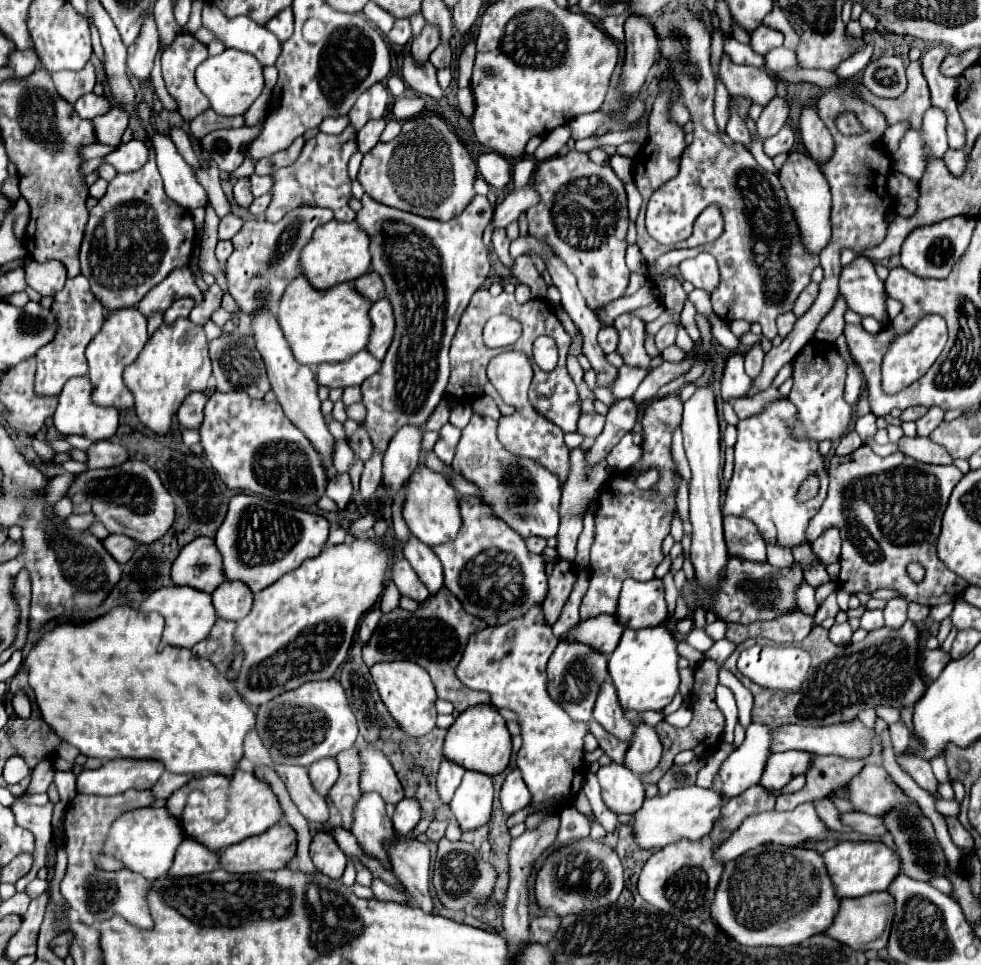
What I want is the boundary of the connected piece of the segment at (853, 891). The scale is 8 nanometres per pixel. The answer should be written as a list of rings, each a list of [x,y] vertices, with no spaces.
[[[841,841],[823,853],[823,861],[829,867],[837,897],[863,897],[865,893],[885,891],[899,873],[899,857],[879,841]]]

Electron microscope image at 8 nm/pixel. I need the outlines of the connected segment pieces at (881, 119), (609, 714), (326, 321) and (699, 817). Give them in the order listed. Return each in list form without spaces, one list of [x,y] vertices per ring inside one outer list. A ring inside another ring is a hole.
[[[839,87],[839,89],[829,89],[821,95],[821,99],[817,101],[817,113],[821,117],[821,121],[827,125],[827,129],[831,131],[833,139],[835,139],[835,153],[833,157],[819,165],[825,179],[829,181],[831,187],[831,195],[833,195],[833,207],[831,207],[831,239],[829,245],[819,253],[821,257],[821,267],[825,271],[825,279],[821,281],[821,291],[817,301],[811,305],[811,309],[797,319],[793,331],[789,333],[787,339],[783,339],[783,343],[779,347],[773,347],[767,355],[765,355],[765,363],[763,369],[759,373],[757,379],[753,379],[753,395],[765,391],[767,387],[771,387],[775,375],[779,373],[779,369],[789,363],[801,349],[801,345],[805,345],[805,341],[811,341],[811,337],[817,331],[817,325],[821,323],[821,319],[831,311],[835,297],[837,297],[837,283],[839,283],[839,275],[841,275],[841,251],[843,249],[859,249],[865,251],[869,247],[879,245],[885,235],[887,235],[887,215],[891,211],[891,205],[895,205],[895,199],[891,199],[889,191],[887,191],[887,177],[891,171],[891,157],[889,153],[883,149],[883,143],[879,143],[879,139],[883,137],[885,129],[889,127],[889,123],[885,121],[885,115],[873,107],[867,105],[865,99],[861,99],[861,95],[855,89],[847,89],[847,87]],[[841,113],[853,113],[857,119],[861,119],[861,125],[865,129],[865,133],[861,135],[853,135],[847,137],[841,131],[835,129],[835,119]]]
[[[605,681],[605,685],[601,685],[601,695],[597,695],[597,705],[593,709],[593,719],[597,723],[601,723],[601,727],[605,731],[609,731],[611,735],[619,737],[619,739],[633,739],[633,731],[635,725],[631,725],[617,701],[617,691],[613,689],[611,681]]]
[[[299,275],[285,289],[279,301],[277,321],[293,351],[293,357],[297,357],[297,363],[315,367],[319,363],[345,361],[353,357],[353,353],[365,349],[371,333],[369,307],[371,301],[365,301],[365,297],[355,293],[351,283],[341,283],[327,291],[317,291],[309,287],[303,275]]]
[[[697,785],[673,789],[673,793],[667,793],[663,797],[657,795],[653,799],[645,799],[643,807],[633,813],[629,827],[633,829],[633,839],[641,849],[661,849],[681,837],[695,841],[711,833],[715,819],[721,817],[723,803],[725,799],[713,789],[703,789]]]

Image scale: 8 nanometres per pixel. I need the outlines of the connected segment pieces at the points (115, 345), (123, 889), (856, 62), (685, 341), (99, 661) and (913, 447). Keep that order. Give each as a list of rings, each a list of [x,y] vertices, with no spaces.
[[[121,309],[107,315],[105,325],[87,345],[87,361],[89,361],[89,379],[95,385],[93,401],[103,407],[127,409],[133,407],[133,395],[123,383],[123,369],[137,359],[141,349],[147,343],[147,319],[137,313],[137,309]]]
[[[131,789],[113,797],[77,795],[69,803],[67,813],[65,813],[65,825],[63,825],[65,839],[67,839],[65,845],[67,845],[67,855],[69,855],[69,867],[67,867],[65,879],[61,881],[61,895],[65,895],[69,907],[77,913],[81,923],[95,925],[95,923],[111,919],[113,915],[121,915],[125,921],[129,921],[135,927],[141,927],[141,929],[153,927],[153,917],[147,905],[147,895],[153,883],[129,869],[99,871],[93,863],[93,859],[101,855],[103,839],[113,819],[117,819],[125,811],[131,811],[137,807],[149,807],[151,801],[155,801],[151,791]]]
[[[867,45],[861,51],[857,51],[853,57],[845,59],[833,73],[841,79],[853,79],[857,73],[861,73],[871,63],[871,55],[873,55],[873,47]]]
[[[683,327],[677,331],[675,344],[688,355],[693,350],[694,342]]]
[[[117,607],[117,609],[109,611],[107,615],[95,619],[91,623],[83,623],[83,625],[63,623],[63,625],[57,625],[51,633],[45,633],[43,639],[31,649],[31,653],[27,657],[31,689],[35,691],[41,715],[63,741],[71,743],[73,747],[77,747],[87,757],[97,757],[97,759],[119,759],[119,757],[155,759],[155,761],[165,763],[165,769],[169,773],[179,773],[179,775],[183,775],[183,773],[185,775],[211,775],[211,773],[215,773],[215,775],[231,777],[237,763],[243,757],[243,739],[249,731],[255,729],[255,713],[239,697],[233,681],[229,681],[227,677],[221,677],[221,673],[217,673],[215,665],[209,659],[205,659],[205,657],[197,659],[197,655],[193,655],[191,649],[179,649],[179,647],[161,649],[161,633],[163,633],[163,617],[159,613],[141,613],[141,611],[135,611],[129,607]]]
[[[901,437],[899,441],[899,451],[905,455],[921,461],[921,463],[933,463],[933,465],[951,465],[953,459],[951,455],[937,443],[933,443],[929,437]]]

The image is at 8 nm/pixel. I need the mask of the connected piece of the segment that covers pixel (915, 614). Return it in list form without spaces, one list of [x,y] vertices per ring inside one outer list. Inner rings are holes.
[[[909,603],[909,619],[911,619],[913,623],[919,623],[919,621],[927,619],[927,617],[929,617],[929,611],[931,611],[931,607],[927,607],[927,605]]]

